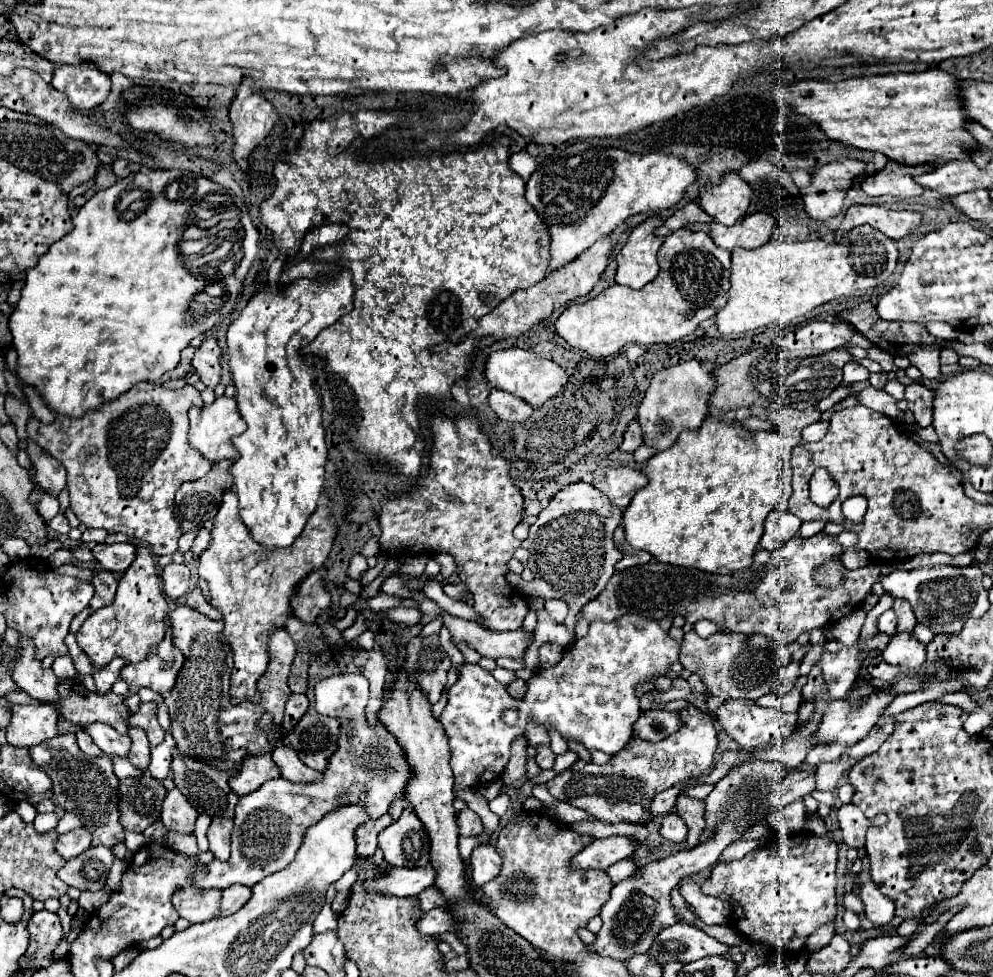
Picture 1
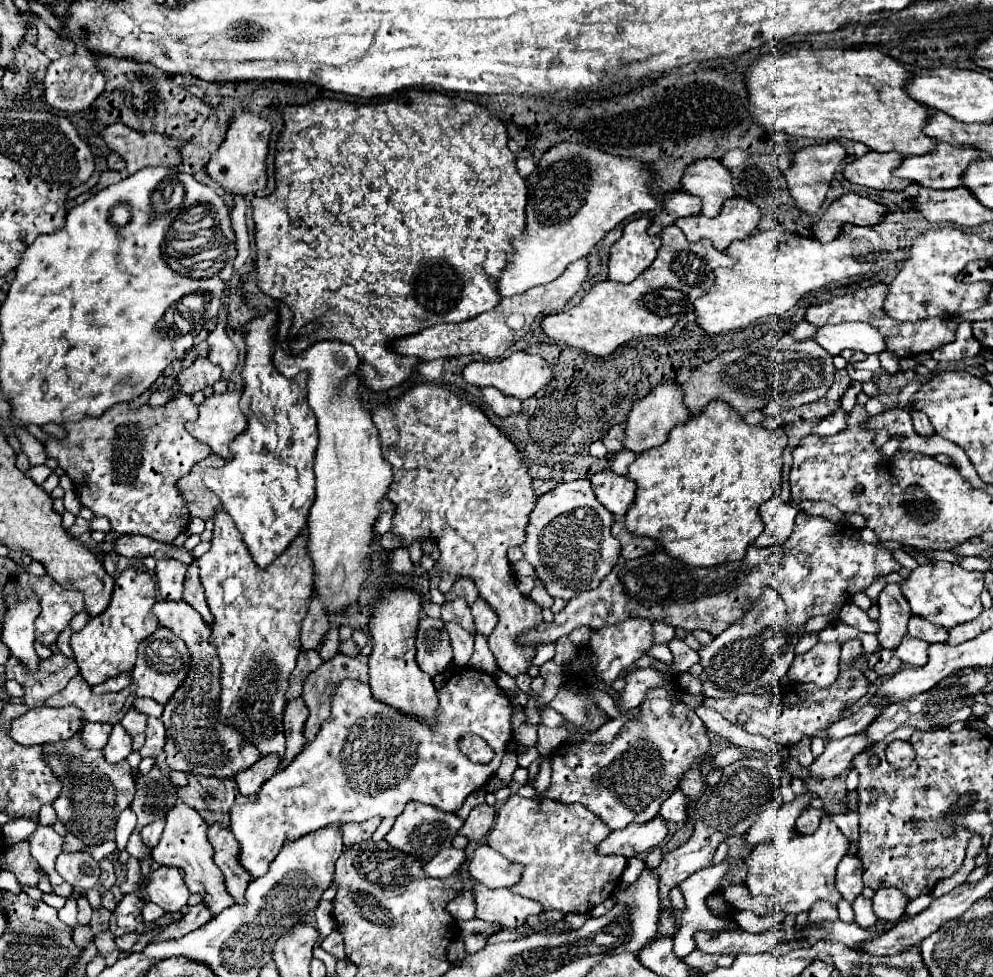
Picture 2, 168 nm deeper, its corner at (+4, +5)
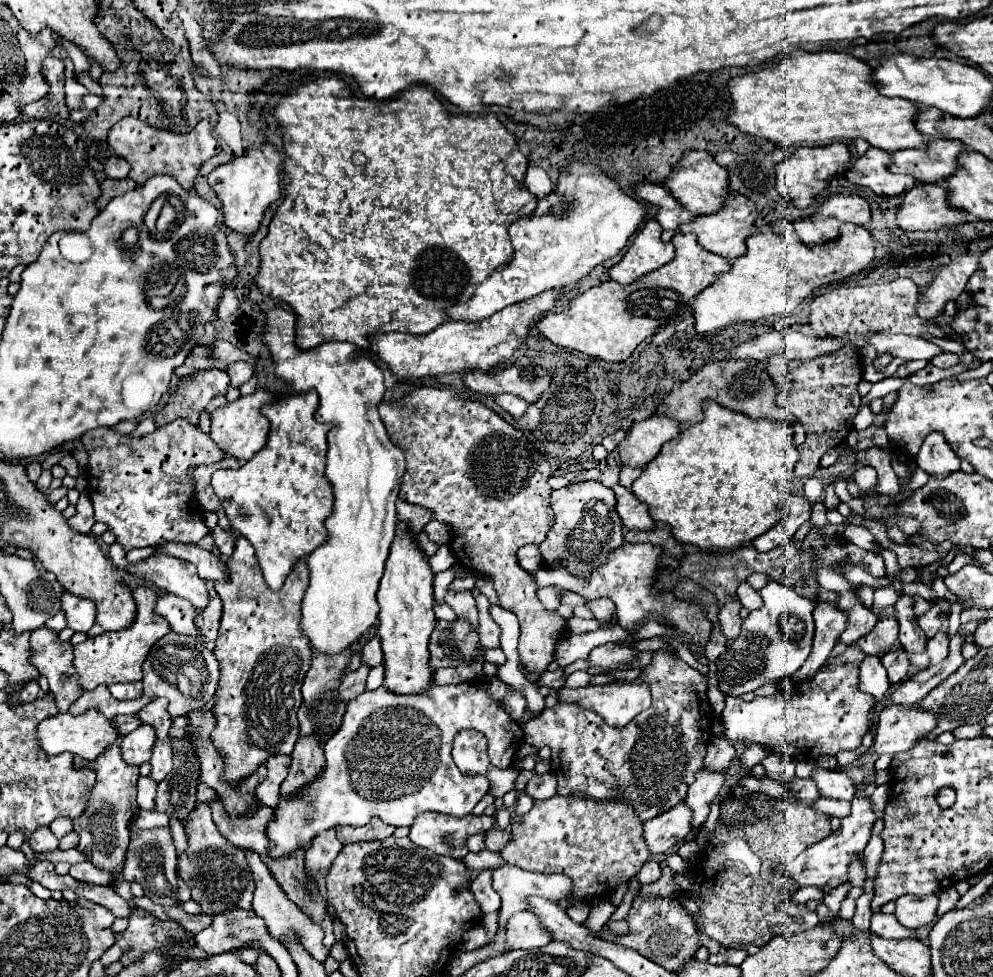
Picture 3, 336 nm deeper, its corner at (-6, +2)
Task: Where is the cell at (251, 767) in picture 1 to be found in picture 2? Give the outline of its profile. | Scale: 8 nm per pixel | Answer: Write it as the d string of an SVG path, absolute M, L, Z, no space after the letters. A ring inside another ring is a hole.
M271 753L271 755L267 755L267 757L261 757L261 759L259 759L253 767L249 767L247 771L237 773L235 781L237 781L237 787L239 787L241 795L255 795L255 793L261 789L261 785L263 785L269 777L273 777L273 773L277 773L279 763L281 763L281 759L279 759L275 753Z

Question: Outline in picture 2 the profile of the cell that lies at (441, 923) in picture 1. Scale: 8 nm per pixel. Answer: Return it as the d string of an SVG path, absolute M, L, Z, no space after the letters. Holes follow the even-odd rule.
M463 889L449 905L449 913L453 915L455 921L463 919L473 919L475 917L475 901L473 901L473 889Z

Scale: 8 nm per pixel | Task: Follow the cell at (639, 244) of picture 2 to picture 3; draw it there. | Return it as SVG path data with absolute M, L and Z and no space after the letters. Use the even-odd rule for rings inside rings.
M649 220L633 238L629 250L617 262L609 276L619 284L631 284L651 270L667 264L675 254L671 242L661 242L661 224L657 220Z

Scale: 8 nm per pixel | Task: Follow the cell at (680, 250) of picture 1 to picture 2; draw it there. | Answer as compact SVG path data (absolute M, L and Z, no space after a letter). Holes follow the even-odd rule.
M675 225L665 227L661 239L663 245L655 261L633 283L623 285L609 279L595 283L579 305L543 317L543 333L563 345L583 349L595 357L607 357L625 341L667 333L679 317L689 313L693 301L713 285L713 269L735 265L735 259L717 251L711 241L689 243Z

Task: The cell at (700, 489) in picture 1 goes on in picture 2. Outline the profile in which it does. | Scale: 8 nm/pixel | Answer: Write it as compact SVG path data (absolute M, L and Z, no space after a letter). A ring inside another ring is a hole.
M711 401L701 415L677 425L663 445L647 449L645 453L637 455L633 465L629 465L629 479L635 481L637 493L631 509L625 515L625 525L631 533L655 539L669 555L695 567L713 567L727 561L739 561L745 557L745 549L763 533L759 505L775 495L777 487L780 487L778 495L781 499L790 501L792 456L791 453L787 455L787 447L785 431L747 425L729 405L723 401Z

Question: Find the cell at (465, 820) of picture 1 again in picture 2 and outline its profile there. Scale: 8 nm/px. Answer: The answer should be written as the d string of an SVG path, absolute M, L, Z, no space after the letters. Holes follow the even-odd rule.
M483 803L469 813L459 835L465 835L469 841L481 841L487 837L489 829L493 827L493 819L495 819L495 809Z

